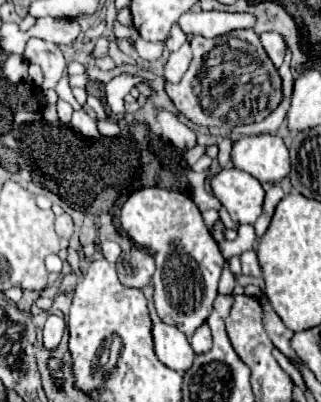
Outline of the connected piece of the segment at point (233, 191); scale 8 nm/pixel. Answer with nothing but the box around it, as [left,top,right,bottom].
[210,168,264,224]

